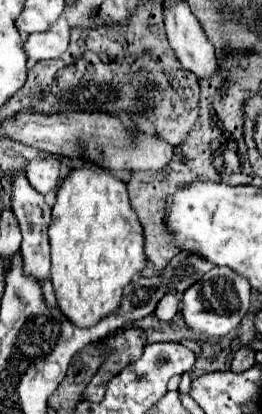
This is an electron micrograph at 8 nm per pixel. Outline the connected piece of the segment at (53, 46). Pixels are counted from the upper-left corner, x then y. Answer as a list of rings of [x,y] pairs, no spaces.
[[[60,18],[56,26],[42,34],[30,34],[24,40],[24,54],[28,62],[40,62],[40,60],[52,60],[58,58],[62,52],[66,52],[70,42],[70,26],[66,18]]]

